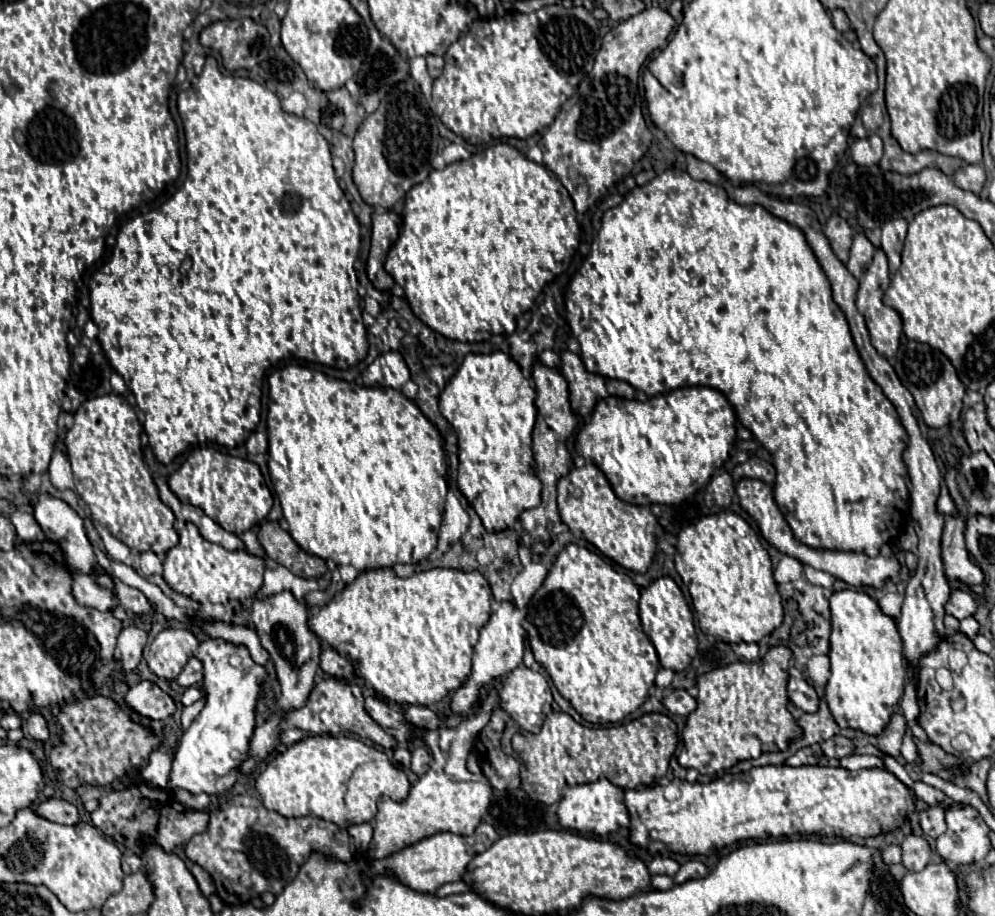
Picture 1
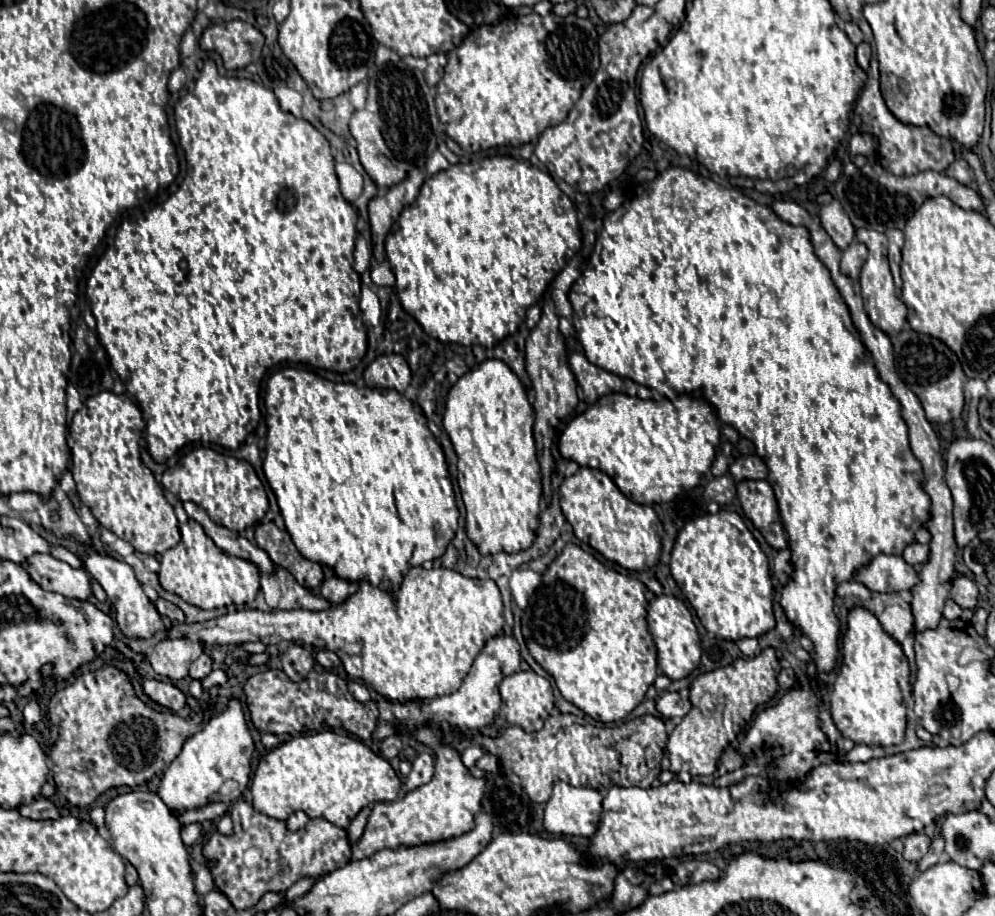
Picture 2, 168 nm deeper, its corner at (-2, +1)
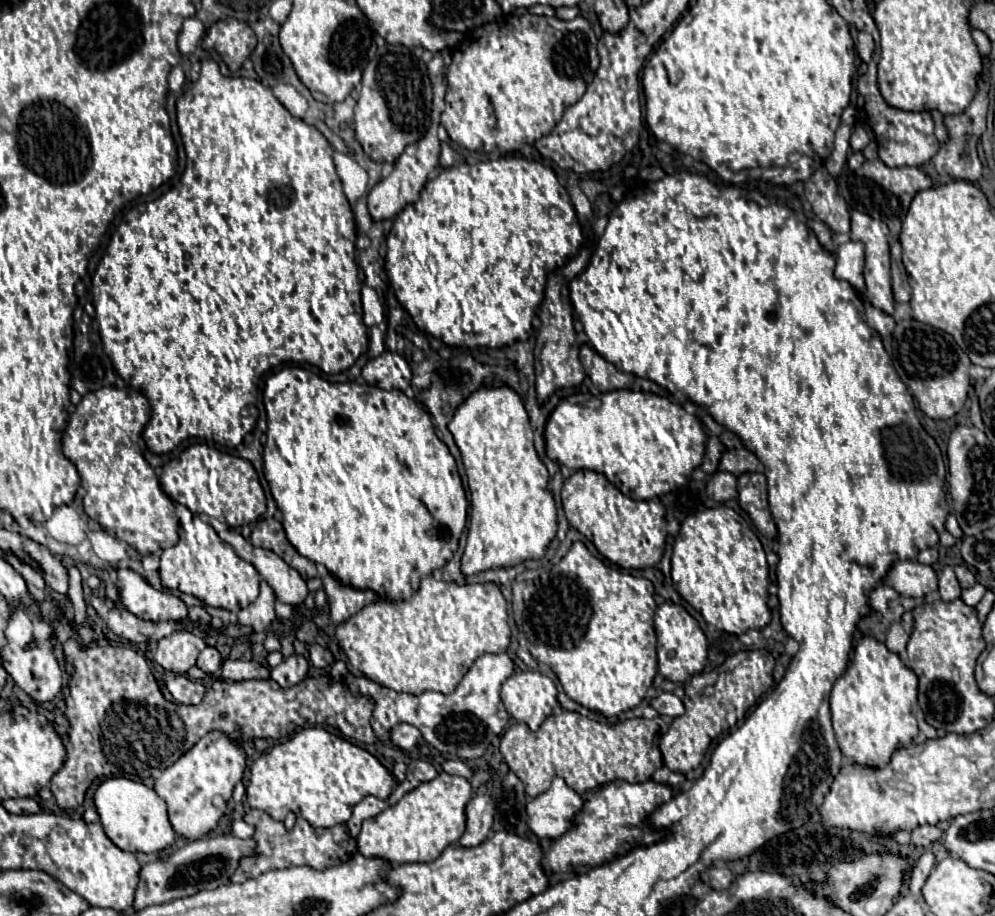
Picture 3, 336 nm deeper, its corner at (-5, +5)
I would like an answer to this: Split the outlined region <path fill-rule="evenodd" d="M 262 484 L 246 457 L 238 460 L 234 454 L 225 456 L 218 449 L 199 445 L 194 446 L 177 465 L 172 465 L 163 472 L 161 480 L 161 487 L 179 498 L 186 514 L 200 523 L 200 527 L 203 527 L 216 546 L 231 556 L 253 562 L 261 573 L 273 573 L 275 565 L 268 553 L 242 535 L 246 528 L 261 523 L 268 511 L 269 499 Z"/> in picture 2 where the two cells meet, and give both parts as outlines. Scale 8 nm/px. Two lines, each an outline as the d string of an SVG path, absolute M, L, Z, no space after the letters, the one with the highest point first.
M199 445L194 446L177 465L163 472L161 480L161 487L174 493L182 503L197 504L216 524L241 534L246 528L261 523L268 511L269 499L262 484L246 457L238 460L234 454L225 456L218 449Z
M186 501L183 502L183 506L186 514L200 523L200 527L203 527L207 536L224 552L253 562L261 570L261 573L275 572L275 565L273 565L271 558L268 557L268 553L259 548L257 544L252 541L249 542L239 532L230 531L229 528L216 524L208 517L206 511L202 510L197 504Z

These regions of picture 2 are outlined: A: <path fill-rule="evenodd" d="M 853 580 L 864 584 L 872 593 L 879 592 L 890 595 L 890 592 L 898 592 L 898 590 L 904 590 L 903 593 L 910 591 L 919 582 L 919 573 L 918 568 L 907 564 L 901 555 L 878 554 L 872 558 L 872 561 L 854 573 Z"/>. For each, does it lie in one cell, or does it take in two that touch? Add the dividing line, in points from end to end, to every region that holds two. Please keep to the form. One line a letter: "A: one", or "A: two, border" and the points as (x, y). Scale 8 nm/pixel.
A: one

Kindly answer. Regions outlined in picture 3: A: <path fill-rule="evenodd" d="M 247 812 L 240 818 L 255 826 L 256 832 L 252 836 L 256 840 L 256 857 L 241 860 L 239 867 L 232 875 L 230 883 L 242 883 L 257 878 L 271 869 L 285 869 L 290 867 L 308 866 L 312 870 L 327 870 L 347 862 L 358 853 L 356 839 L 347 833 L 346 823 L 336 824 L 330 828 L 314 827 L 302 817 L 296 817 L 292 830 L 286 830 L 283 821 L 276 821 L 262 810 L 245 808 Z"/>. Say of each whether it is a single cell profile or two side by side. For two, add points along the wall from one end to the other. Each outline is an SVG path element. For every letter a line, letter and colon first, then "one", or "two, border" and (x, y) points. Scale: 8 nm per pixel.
A: one

